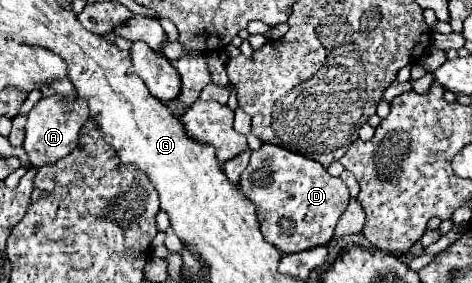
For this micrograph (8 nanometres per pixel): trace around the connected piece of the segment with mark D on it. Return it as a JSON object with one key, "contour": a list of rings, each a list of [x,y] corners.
{"contour":[[[263,144],[251,152],[239,188],[255,204],[265,240],[285,254],[327,244],[349,202],[349,190],[339,176],[331,176],[319,162],[303,154],[273,144]]]}

